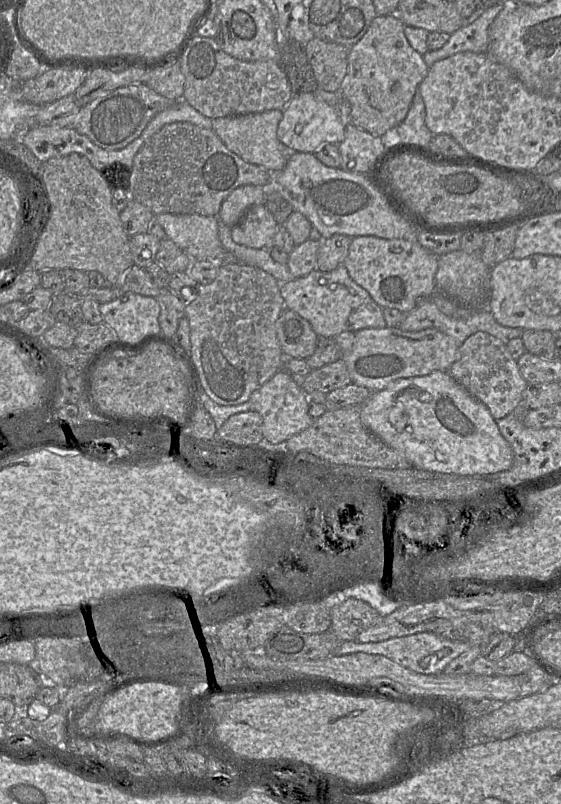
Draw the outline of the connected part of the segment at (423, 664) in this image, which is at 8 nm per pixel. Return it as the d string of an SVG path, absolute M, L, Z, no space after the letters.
M422 632L413 635L391 638L382 642L360 643L355 641L340 642L331 656L344 656L353 653L366 653L384 656L397 664L414 672L430 675L443 673L444 668L455 658L471 647L469 642L453 641L438 636L432 632Z

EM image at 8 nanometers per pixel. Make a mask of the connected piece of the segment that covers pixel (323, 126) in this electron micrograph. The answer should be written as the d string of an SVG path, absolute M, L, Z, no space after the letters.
M313 92L294 94L283 109L277 138L293 151L314 153L324 144L340 144L345 137L345 121L335 107L319 99Z

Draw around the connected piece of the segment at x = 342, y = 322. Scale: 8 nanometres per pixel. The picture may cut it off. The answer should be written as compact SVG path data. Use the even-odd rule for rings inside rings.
M343 265L330 272L315 269L306 276L281 283L280 294L285 309L292 310L307 320L319 337L334 338L345 331L386 327L383 308L352 280Z

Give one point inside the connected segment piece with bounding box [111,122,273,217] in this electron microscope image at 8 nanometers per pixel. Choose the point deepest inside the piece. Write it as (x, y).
(182, 169)

